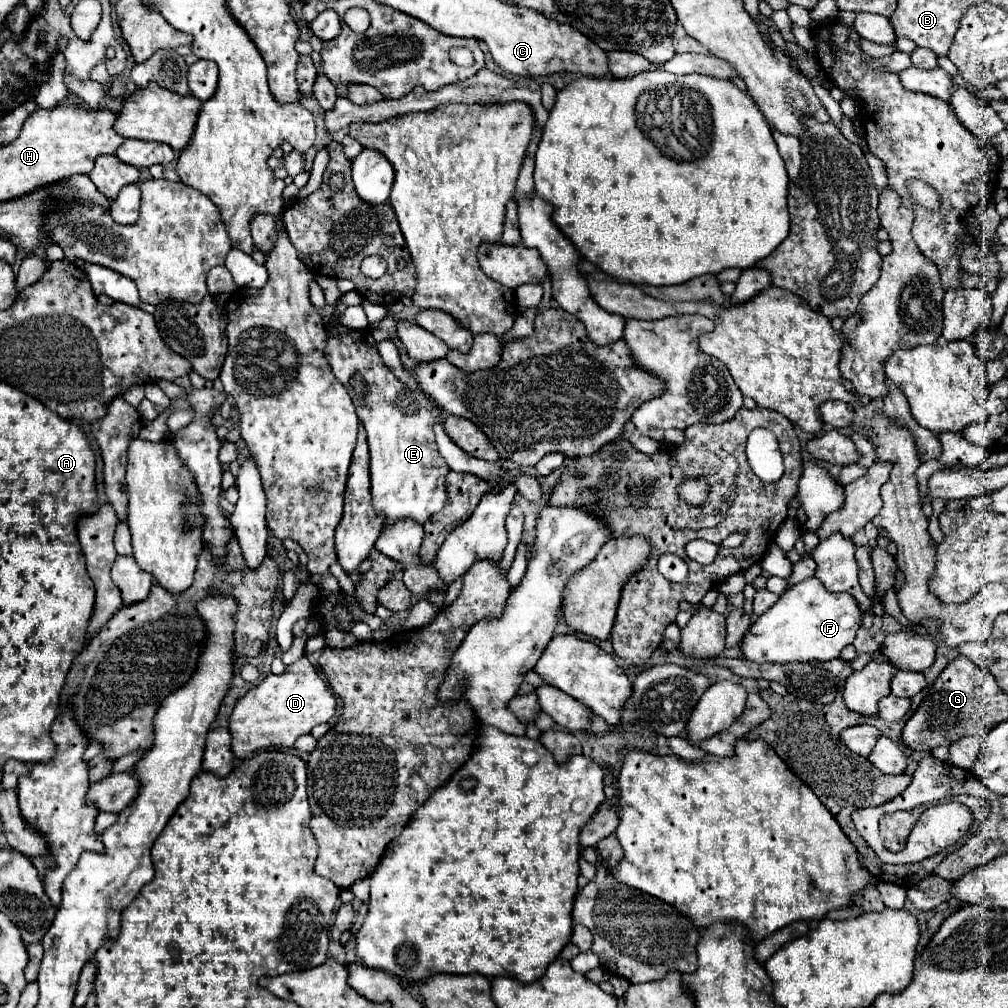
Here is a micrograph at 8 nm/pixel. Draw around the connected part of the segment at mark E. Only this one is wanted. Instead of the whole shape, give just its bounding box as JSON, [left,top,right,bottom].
[324,334,450,524]

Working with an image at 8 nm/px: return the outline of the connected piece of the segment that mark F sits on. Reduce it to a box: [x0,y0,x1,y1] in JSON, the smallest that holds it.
[740,576,862,664]

